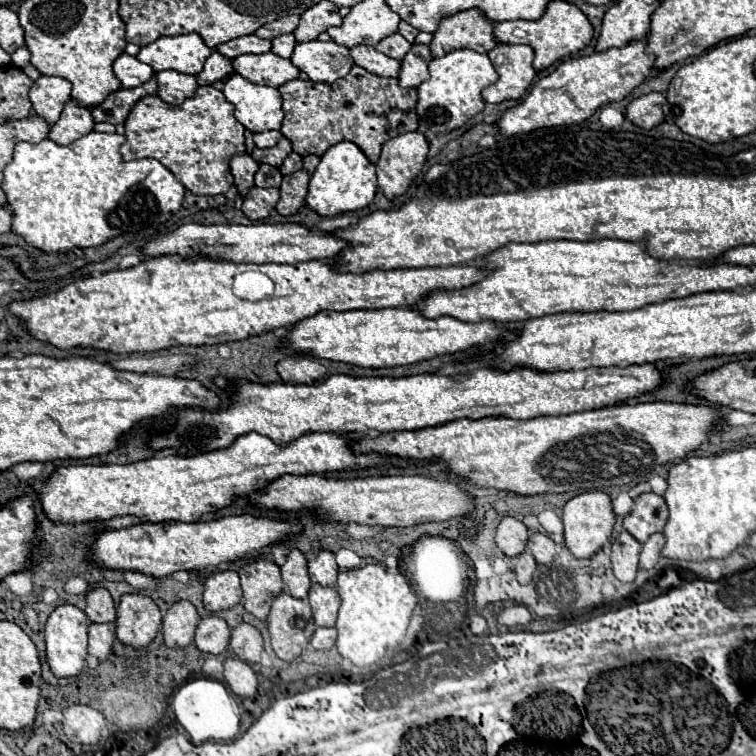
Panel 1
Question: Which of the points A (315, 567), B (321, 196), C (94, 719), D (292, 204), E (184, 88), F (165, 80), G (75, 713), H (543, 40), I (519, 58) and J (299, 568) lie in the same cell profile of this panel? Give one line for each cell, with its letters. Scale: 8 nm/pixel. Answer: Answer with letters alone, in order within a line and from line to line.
A
B
C G
D
E F
H
I
J

